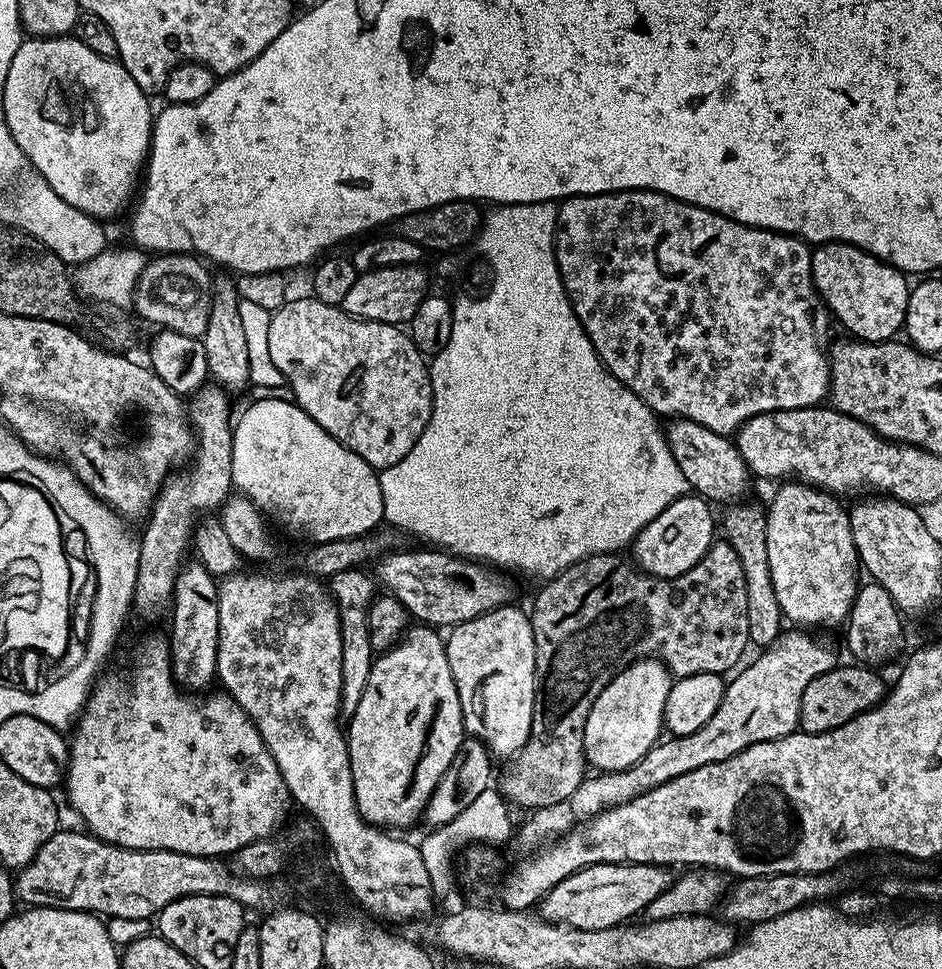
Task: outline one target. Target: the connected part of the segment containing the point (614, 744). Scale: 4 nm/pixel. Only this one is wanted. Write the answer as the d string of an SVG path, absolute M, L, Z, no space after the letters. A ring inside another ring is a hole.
M655 658L635 660L629 668L616 673L602 690L602 694L594 698L594 706L590 706L590 714L584 727L584 758L591 767L592 764L596 767L597 773L607 774L626 770L637 764L656 745L665 731L664 711L673 683L672 673L661 661Z

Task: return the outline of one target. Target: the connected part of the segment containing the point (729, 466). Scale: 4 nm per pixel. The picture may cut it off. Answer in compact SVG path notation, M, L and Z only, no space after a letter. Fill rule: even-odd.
M673 419L667 425L666 435L670 454L674 454L674 462L678 462L684 475L683 483L697 496L703 496L709 502L728 500L736 502L748 488L750 473L742 454L736 449L729 437L720 436L714 430L706 430L706 426L698 426L698 422Z

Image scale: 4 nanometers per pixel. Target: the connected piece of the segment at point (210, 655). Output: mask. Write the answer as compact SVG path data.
M199 562L185 563L176 575L170 617L172 616L172 676L181 689L192 694L200 694L213 687L217 679L218 666L218 598L220 585L217 577L206 570Z

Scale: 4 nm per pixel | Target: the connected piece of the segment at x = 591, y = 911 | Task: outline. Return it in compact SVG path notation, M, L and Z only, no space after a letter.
M589 864L587 868L579 868L562 882L558 882L544 895L538 905L539 919L549 924L564 924L568 928L578 930L606 930L619 924L628 924L633 918L643 913L666 889L671 887L674 876L667 867L658 864Z

